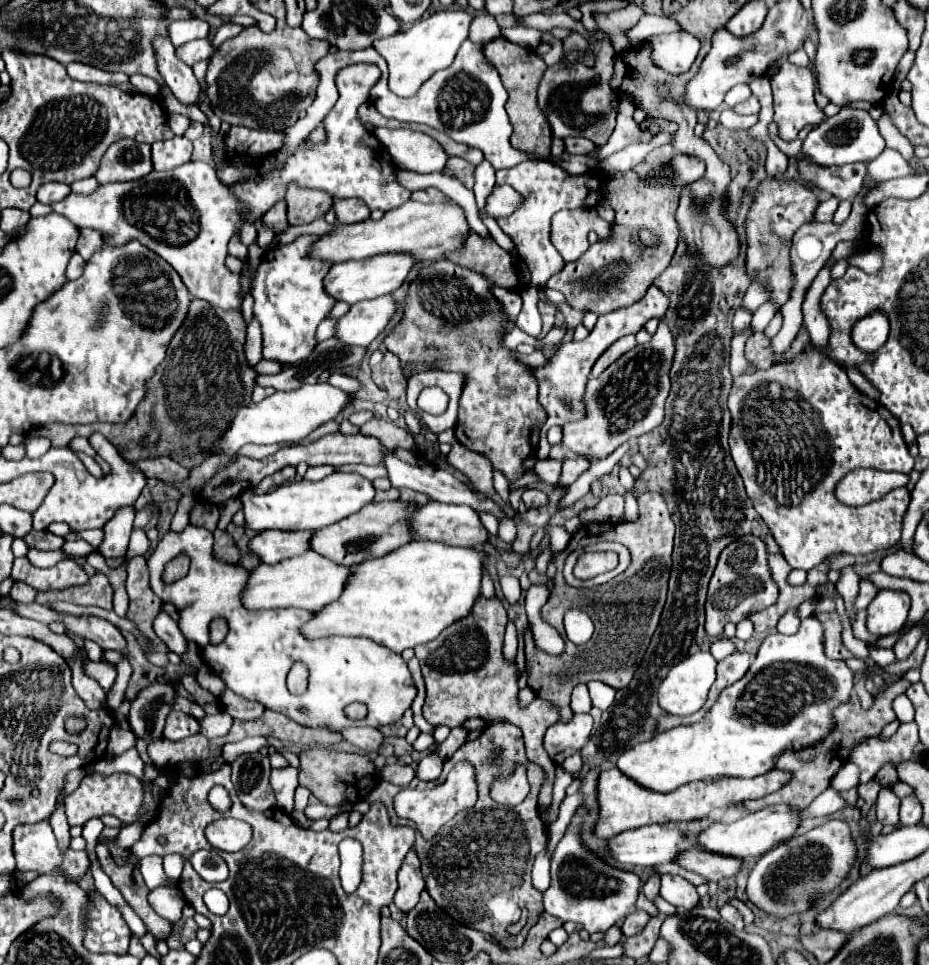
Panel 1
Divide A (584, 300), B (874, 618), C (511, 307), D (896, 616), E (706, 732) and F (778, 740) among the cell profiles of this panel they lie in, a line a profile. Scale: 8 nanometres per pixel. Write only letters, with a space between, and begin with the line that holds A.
A
B D
C
E F

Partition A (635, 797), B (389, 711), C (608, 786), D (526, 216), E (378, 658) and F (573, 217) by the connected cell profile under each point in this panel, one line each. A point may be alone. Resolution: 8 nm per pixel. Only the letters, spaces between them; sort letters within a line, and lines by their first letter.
A C
B E
D
F

